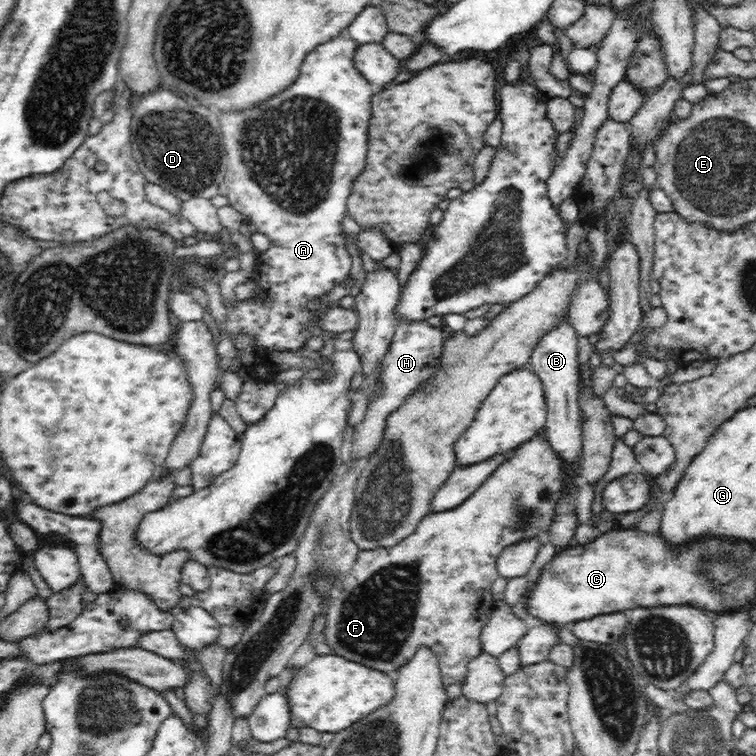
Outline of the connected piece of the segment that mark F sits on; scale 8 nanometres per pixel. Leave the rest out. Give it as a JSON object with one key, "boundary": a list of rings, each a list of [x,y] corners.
{"boundary":[[[540,433],[513,450],[512,456],[508,456],[508,460],[500,464],[496,468],[496,472],[493,472],[492,476],[489,476],[480,485],[480,488],[477,488],[476,492],[473,492],[472,496],[469,496],[462,504],[442,512],[432,512],[425,516],[417,524],[415,531],[396,546],[378,547],[367,551],[360,550],[354,564],[352,564],[352,568],[342,578],[339,592],[327,608],[325,620],[325,626],[327,627],[323,632],[325,642],[332,648],[334,654],[336,652],[340,652],[342,656],[346,654],[344,656],[346,660],[352,660],[352,662],[358,662],[358,664],[364,664],[364,666],[370,666],[370,668],[376,668],[376,670],[382,670],[382,672],[396,672],[396,664],[404,664],[404,660],[407,663],[420,647],[432,648],[432,652],[435,652],[436,659],[438,659],[441,680],[444,681],[445,689],[448,686],[454,686],[454,684],[463,685],[466,682],[466,676],[468,676],[470,661],[483,653],[480,630],[489,619],[497,601],[497,598],[492,594],[492,583],[498,577],[496,564],[498,555],[504,551],[505,547],[520,542],[520,540],[528,539],[528,536],[545,538],[548,526],[554,520],[556,502],[564,492],[564,476],[563,460],[560,460],[559,456],[556,455],[556,451],[552,449],[552,444],[548,443],[547,438],[541,436]]]}

